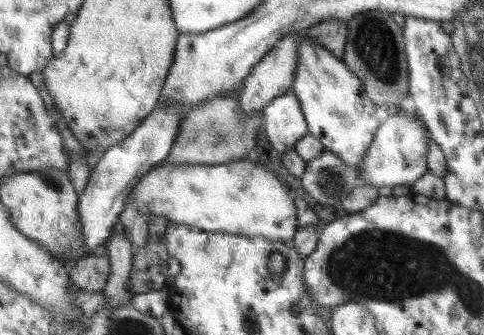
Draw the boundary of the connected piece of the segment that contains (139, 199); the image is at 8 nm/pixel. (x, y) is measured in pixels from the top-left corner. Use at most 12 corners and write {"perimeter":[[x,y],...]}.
{"perimeter":[[249,159],[159,163],[125,204],[211,232],[292,239],[289,185]]}

